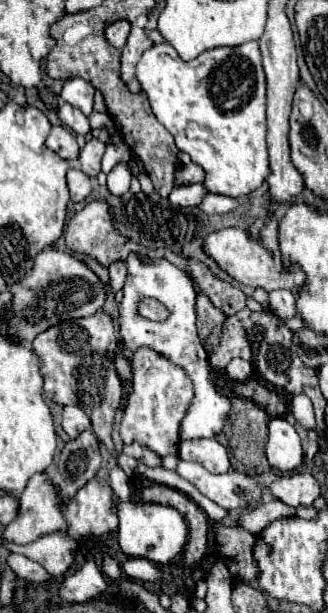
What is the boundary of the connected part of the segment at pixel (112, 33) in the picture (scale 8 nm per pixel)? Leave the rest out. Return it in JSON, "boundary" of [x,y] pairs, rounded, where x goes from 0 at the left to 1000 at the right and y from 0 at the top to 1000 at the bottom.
{"boundary":[[[360,33],[348,39],[335,39],[323,46],[323,65],[354,75],[354,78],[372,78],[384,72],[384,62],[390,62],[390,52],[396,52],[396,36],[390,33]]]}

